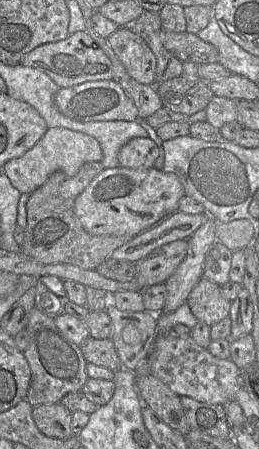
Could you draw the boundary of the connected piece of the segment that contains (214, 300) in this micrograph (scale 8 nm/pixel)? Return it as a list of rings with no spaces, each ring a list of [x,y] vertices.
[[[204,277],[192,289],[186,301],[196,319],[209,326],[229,316],[231,302],[224,297],[219,285]]]

